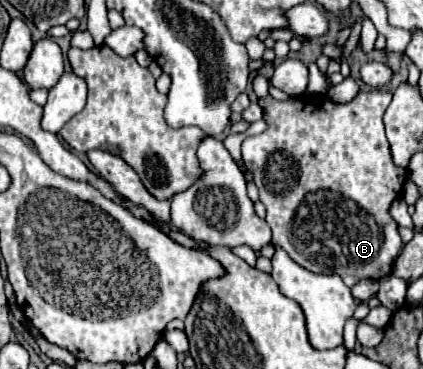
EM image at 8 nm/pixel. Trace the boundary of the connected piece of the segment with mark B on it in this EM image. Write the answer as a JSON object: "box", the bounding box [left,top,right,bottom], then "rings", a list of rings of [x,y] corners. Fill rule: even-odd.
{"box":[242,91,406,287],"rings":[[[360,91],[350,103],[344,103],[344,105],[332,103],[326,95],[302,95],[302,97],[296,97],[294,101],[276,101],[276,99],[272,99],[268,95],[266,99],[258,101],[260,107],[264,109],[264,119],[268,123],[268,129],[264,133],[260,133],[260,135],[246,137],[244,143],[242,143],[242,159],[244,159],[246,167],[248,167],[248,171],[252,173],[254,183],[256,183],[258,193],[260,193],[260,201],[266,207],[266,223],[272,229],[272,243],[280,245],[304,269],[308,269],[312,273],[340,275],[342,281],[348,287],[354,287],[362,279],[382,279],[384,275],[390,275],[394,259],[396,259],[396,255],[400,253],[400,249],[404,245],[402,239],[400,239],[400,233],[398,233],[398,225],[394,223],[394,219],[388,213],[390,203],[400,195],[402,185],[406,181],[406,169],[396,167],[392,163],[390,145],[388,145],[388,139],[384,135],[382,115],[384,115],[386,107],[390,105],[390,99],[392,99],[392,95],[388,91]]]}

